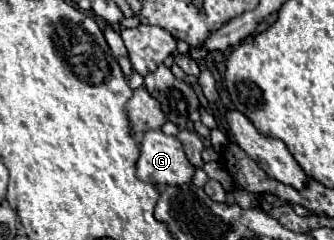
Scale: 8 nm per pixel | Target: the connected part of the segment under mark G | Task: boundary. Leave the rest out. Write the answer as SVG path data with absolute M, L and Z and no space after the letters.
M148 130L144 132L144 138L140 142L140 158L136 162L136 176L154 186L182 186L188 184L194 176L196 168L190 166L190 162L184 156L182 144L176 136L168 136L162 130Z

